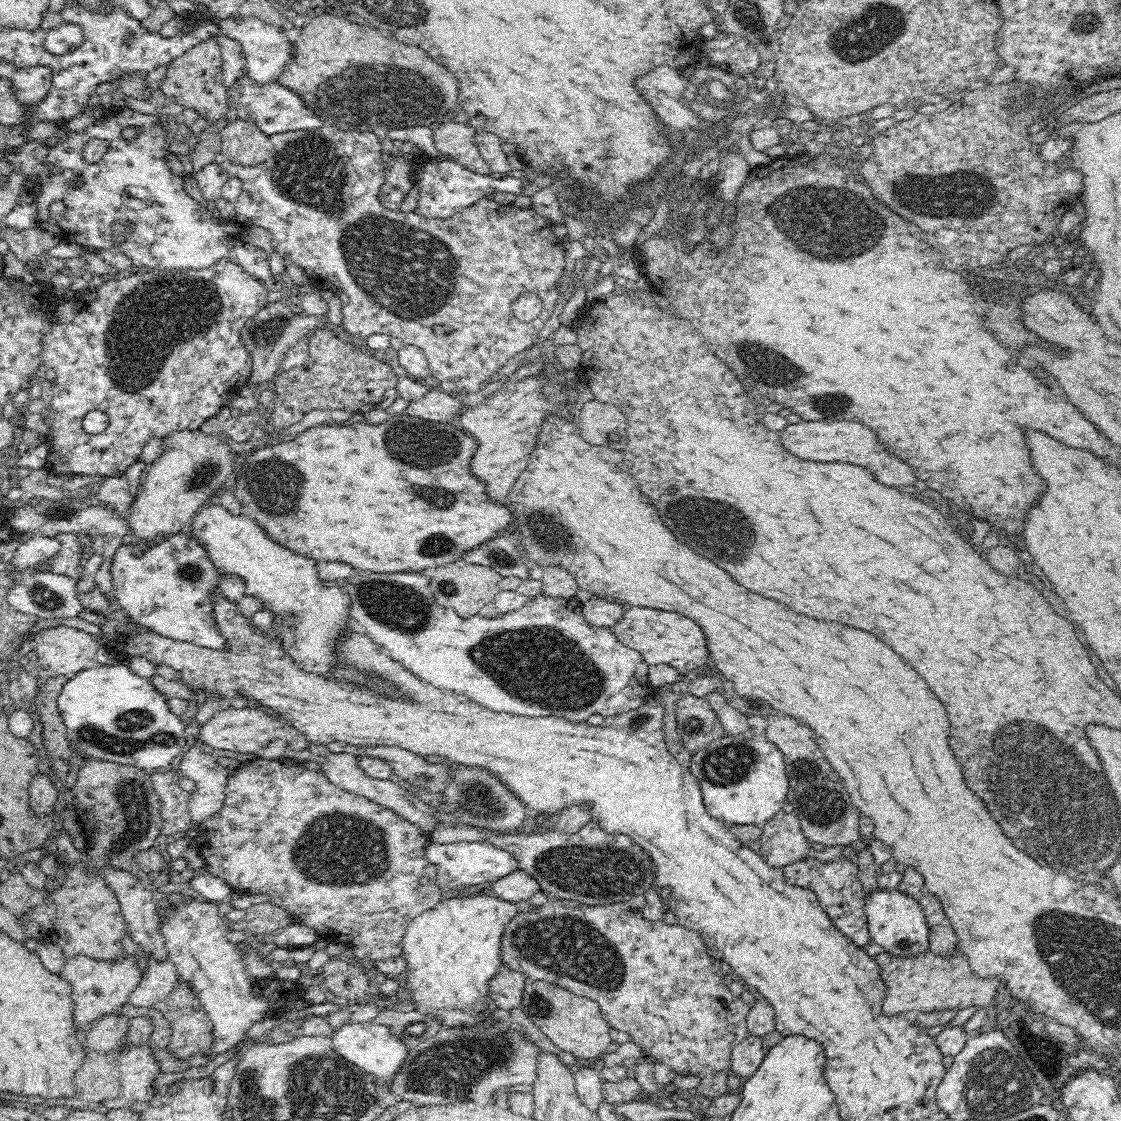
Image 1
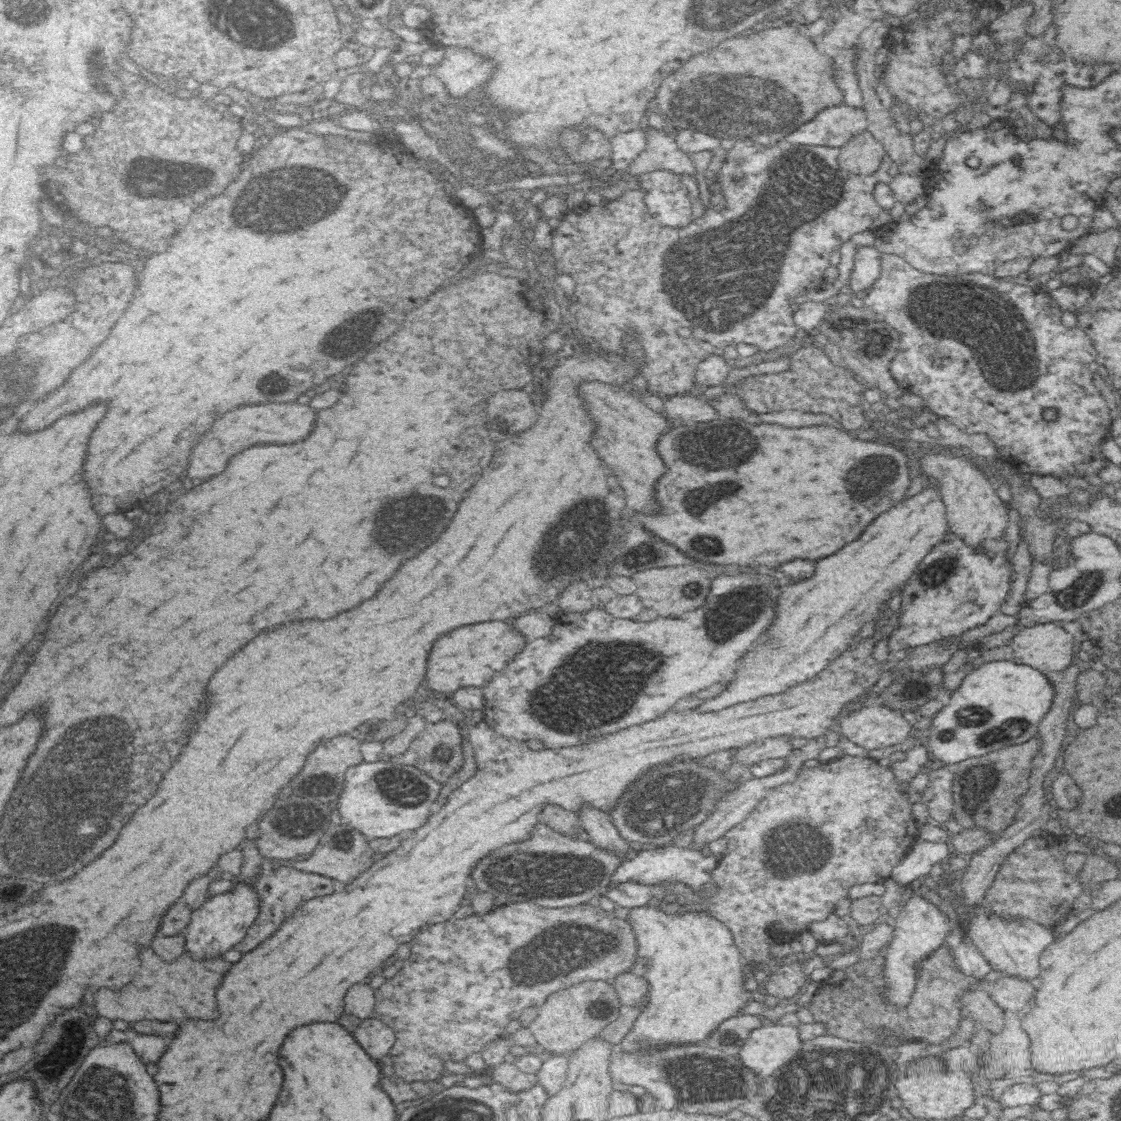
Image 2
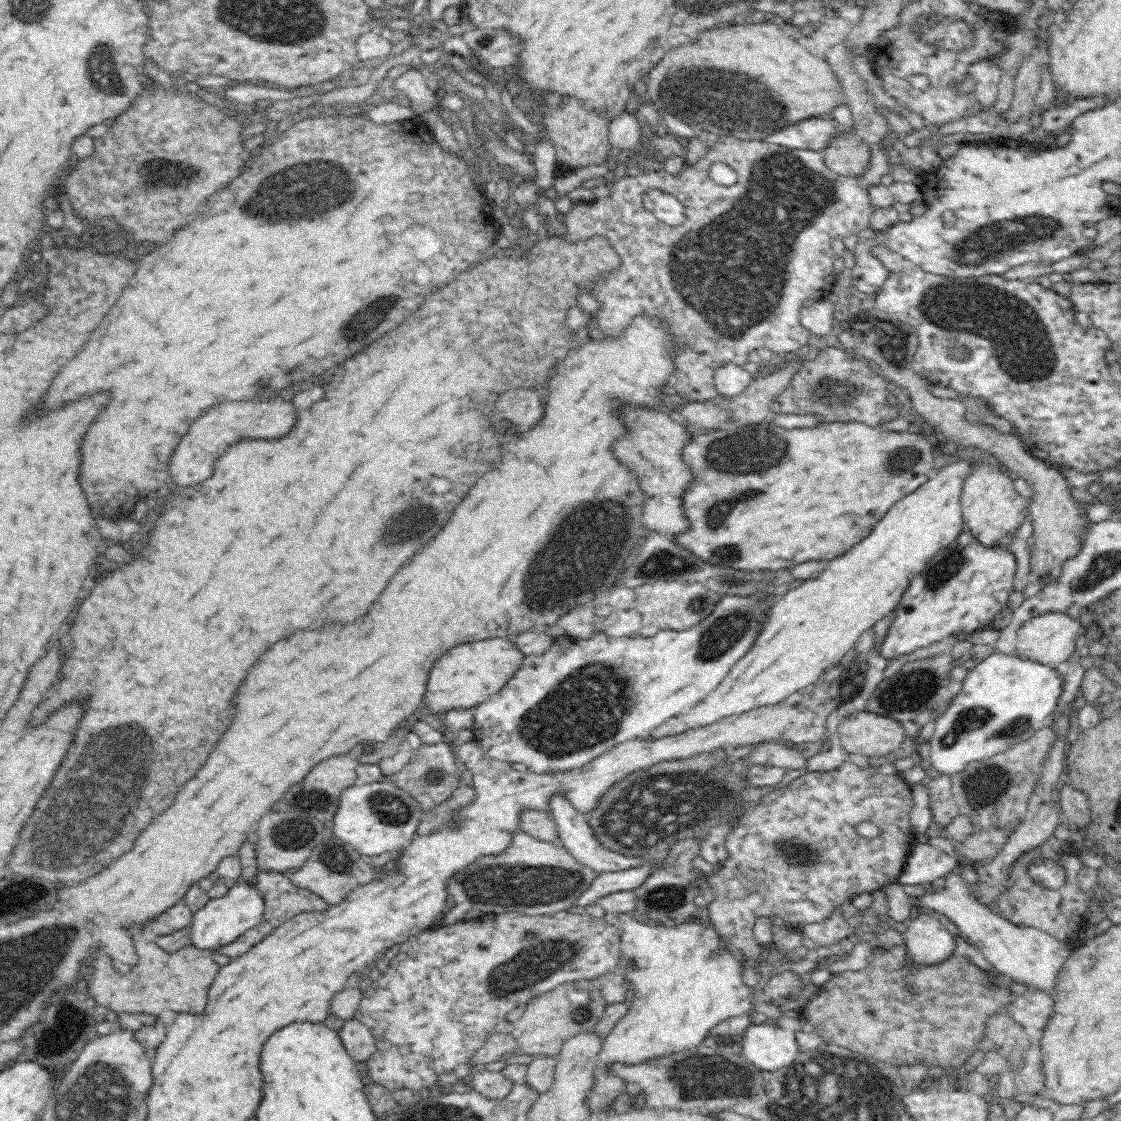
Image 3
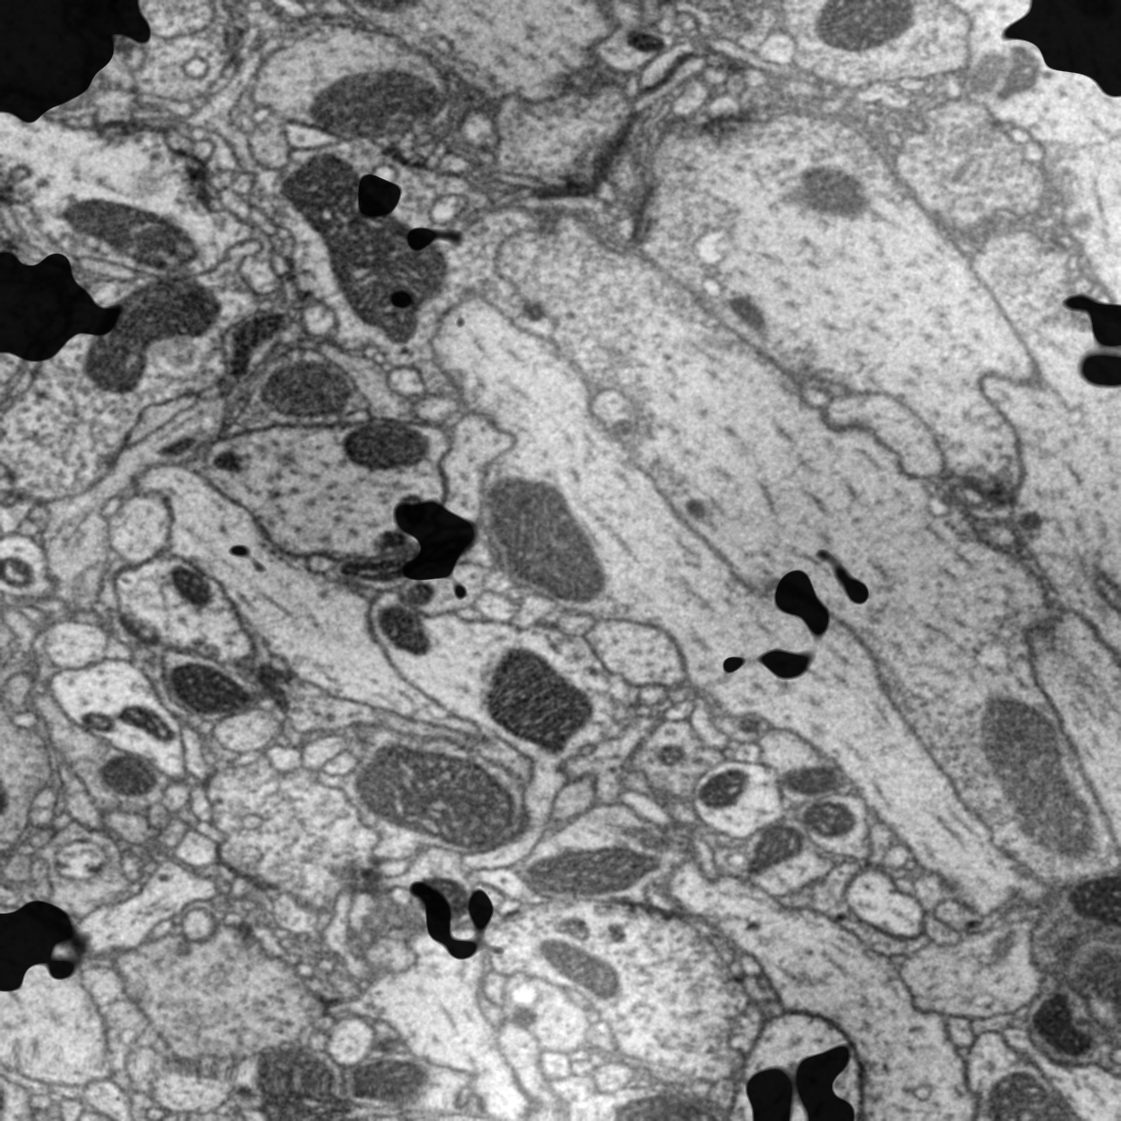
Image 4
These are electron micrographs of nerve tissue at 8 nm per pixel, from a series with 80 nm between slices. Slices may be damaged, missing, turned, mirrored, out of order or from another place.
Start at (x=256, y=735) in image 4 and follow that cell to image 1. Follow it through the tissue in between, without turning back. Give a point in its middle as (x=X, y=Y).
(x=246, y=730)

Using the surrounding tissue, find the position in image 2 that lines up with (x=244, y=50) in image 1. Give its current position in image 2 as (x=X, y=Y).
(x=865, y=66)

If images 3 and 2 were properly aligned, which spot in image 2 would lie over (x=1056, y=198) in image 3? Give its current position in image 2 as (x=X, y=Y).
(x=1047, y=186)

